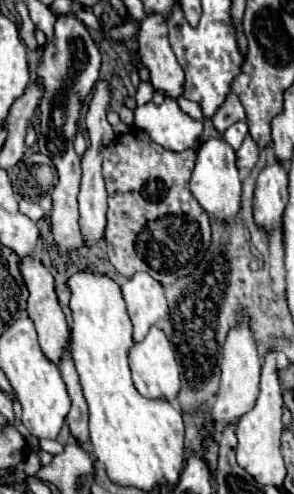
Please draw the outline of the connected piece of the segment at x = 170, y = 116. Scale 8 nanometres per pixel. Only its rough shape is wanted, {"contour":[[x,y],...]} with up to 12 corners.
{"contour":[[170,98],[134,110],[134,126],[174,152],[198,148],[202,120]]}

